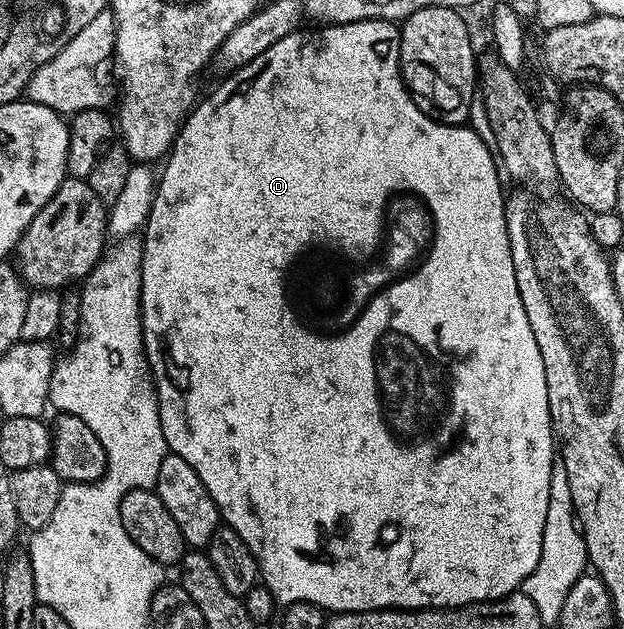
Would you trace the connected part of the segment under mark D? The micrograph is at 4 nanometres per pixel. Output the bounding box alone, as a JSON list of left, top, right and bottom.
[140,19,556,613]

